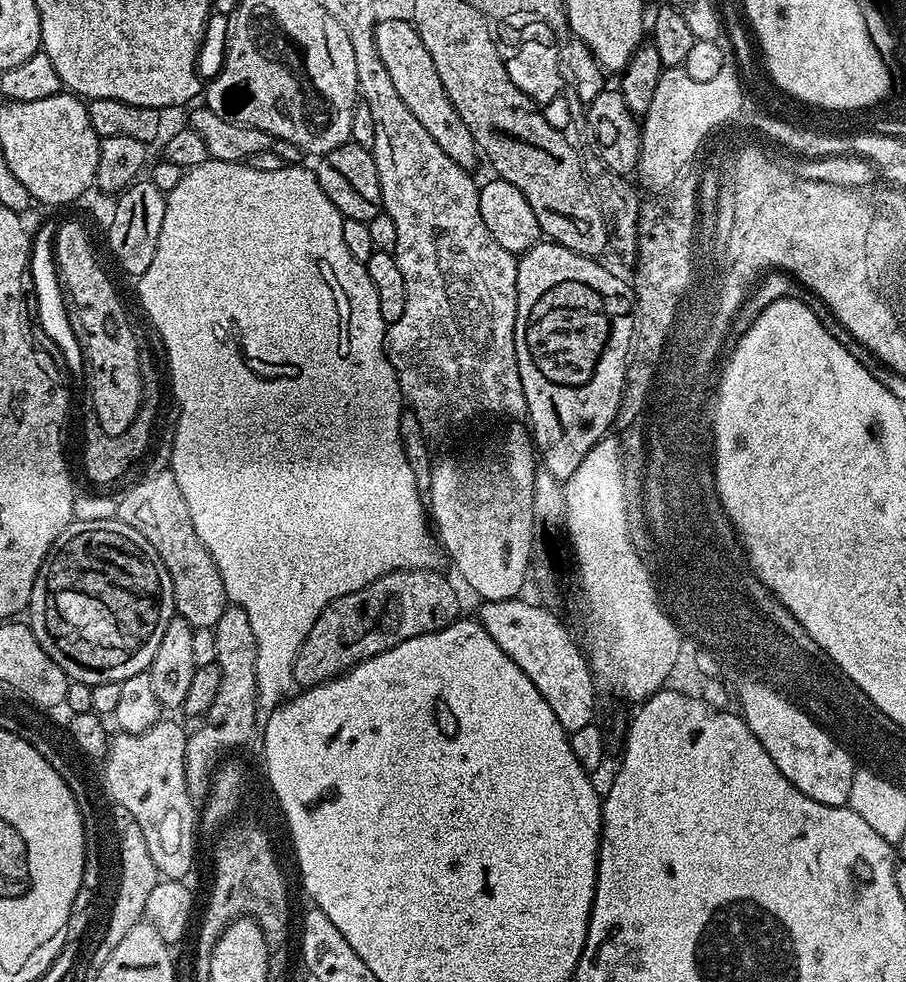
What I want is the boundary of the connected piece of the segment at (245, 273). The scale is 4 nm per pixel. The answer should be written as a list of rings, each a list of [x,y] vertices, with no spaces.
[[[210,158],[202,162],[202,166],[187,169],[181,181],[178,182],[178,186],[166,194],[166,218],[162,218],[162,234],[158,234],[158,250],[154,254],[154,262],[150,262],[150,270],[146,270],[146,274],[138,278],[140,304],[144,307],[145,314],[152,319],[152,324],[156,327],[161,342],[164,343],[164,352],[168,355],[168,372],[172,375],[172,392],[176,395],[177,402],[180,403],[180,421],[176,424],[176,437],[170,440],[170,448],[172,444],[170,471],[178,482],[178,490],[182,490],[182,498],[186,498],[186,506],[190,506],[190,518],[194,521],[194,530],[198,530],[198,538],[202,538],[206,550],[210,550],[210,558],[214,558],[214,566],[218,566],[218,574],[222,574],[222,586],[226,590],[229,601],[238,605],[242,610],[246,610],[246,618],[250,618],[250,626],[254,629],[254,642],[256,643],[256,707],[264,714],[271,714],[275,708],[279,708],[289,693],[293,691],[291,688],[294,688],[294,662],[302,650],[302,642],[306,642],[306,634],[310,634],[310,626],[314,626],[314,622],[322,614],[322,610],[330,606],[330,602],[346,594],[354,594],[354,590],[362,590],[391,572],[401,572],[407,568],[436,570],[441,567],[441,553],[430,531],[430,520],[426,515],[426,504],[422,499],[422,491],[418,482],[415,481],[414,472],[410,470],[410,465],[406,462],[402,438],[399,436],[399,422],[402,413],[400,383],[394,366],[388,360],[386,325],[378,310],[378,290],[374,290],[374,282],[370,282],[367,267],[359,264],[354,254],[350,254],[350,249],[346,247],[346,242],[342,238],[344,222],[345,219],[334,206],[334,202],[330,202],[322,186],[318,186],[316,173],[311,167],[285,166],[282,170],[271,172],[270,170],[254,170],[246,162],[235,164]]]

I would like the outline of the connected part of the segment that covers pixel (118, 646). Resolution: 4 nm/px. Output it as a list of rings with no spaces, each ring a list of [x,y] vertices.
[[[115,518],[102,522],[73,519],[66,530],[58,534],[38,570],[26,616],[42,650],[58,662],[69,681],[119,684],[121,680],[134,678],[134,674],[148,671],[175,606],[170,574],[154,546],[150,546],[138,530],[130,530],[130,526]]]

